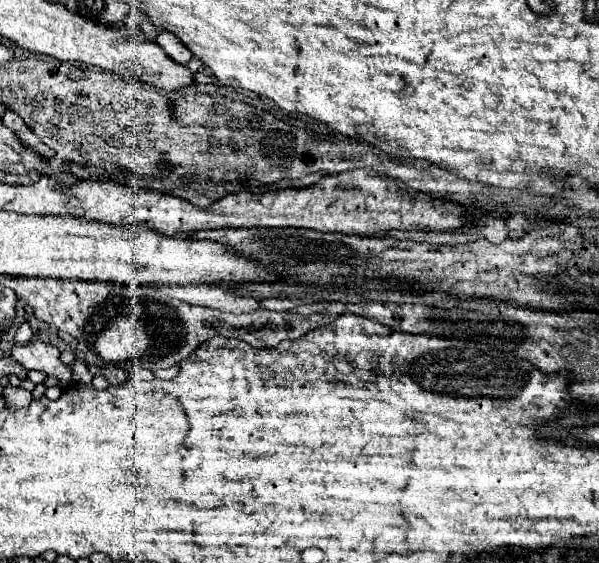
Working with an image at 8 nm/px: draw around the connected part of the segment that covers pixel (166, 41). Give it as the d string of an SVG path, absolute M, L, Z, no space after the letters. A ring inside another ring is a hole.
M160 32L158 38L156 38L156 44L178 64L188 64L190 58L192 58L192 52L170 32Z

